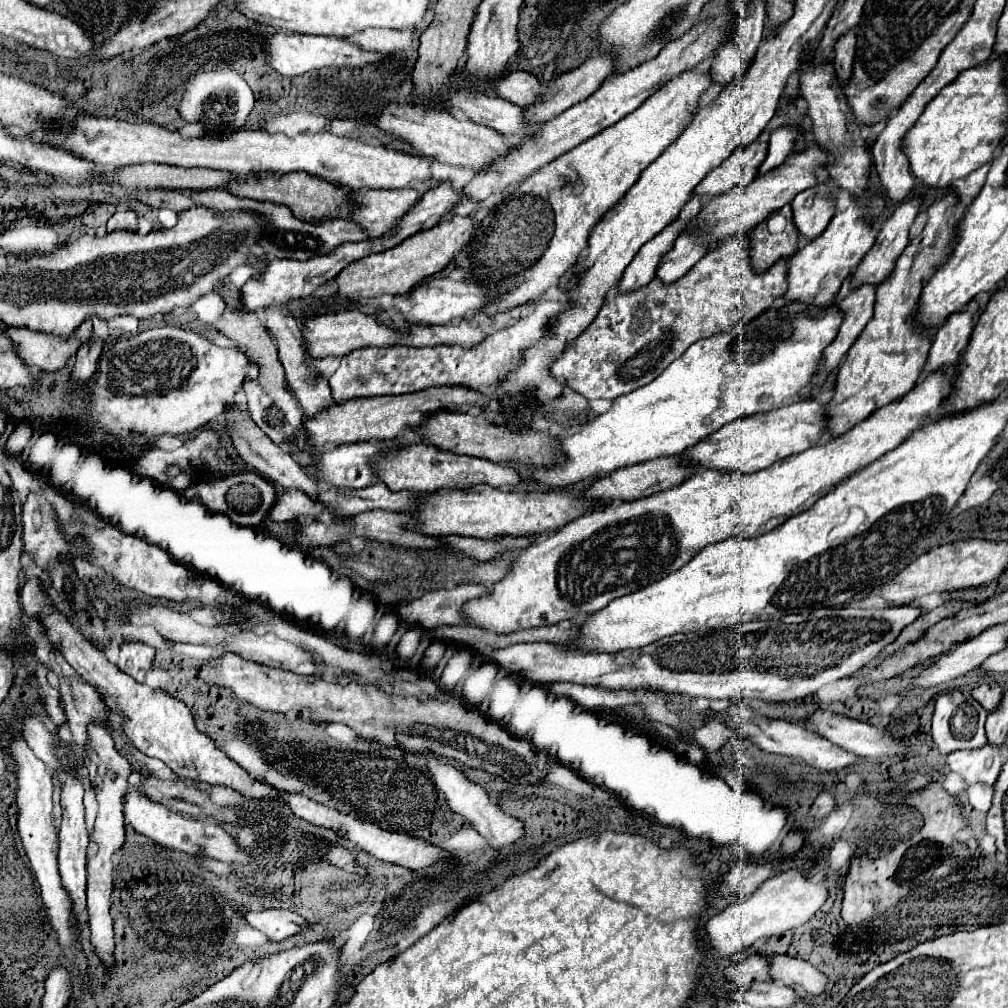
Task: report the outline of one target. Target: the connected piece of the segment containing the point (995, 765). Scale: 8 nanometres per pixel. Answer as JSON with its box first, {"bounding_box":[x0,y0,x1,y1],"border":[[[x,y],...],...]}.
{"bounding_box":[946,744,1006,786],"border":[[[986,744],[978,750],[958,750],[954,754],[948,754],[946,764],[950,772],[960,774],[968,786],[994,784],[1000,774],[1004,756],[1006,754],[1002,746]]]}

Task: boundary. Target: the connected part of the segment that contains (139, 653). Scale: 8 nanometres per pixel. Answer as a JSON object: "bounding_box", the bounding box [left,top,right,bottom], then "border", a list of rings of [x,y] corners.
{"bounding_box":[118,642,154,682],"border":[[[122,642],[118,670],[132,676],[136,682],[144,682],[146,672],[150,670],[154,660],[154,648],[144,642]]]}

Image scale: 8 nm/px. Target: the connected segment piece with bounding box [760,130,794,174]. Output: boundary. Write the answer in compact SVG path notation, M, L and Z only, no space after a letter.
M772 130L768 156L762 164L760 174L764 174L766 170L772 170L774 166L780 166L792 154L792 142L794 142L794 134L790 134L790 130Z

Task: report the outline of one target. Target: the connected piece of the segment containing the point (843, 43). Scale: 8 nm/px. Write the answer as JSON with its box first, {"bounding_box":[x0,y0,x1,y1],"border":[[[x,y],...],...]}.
{"bounding_box":[834,30,856,80],"border":[[[848,30],[834,44],[834,68],[840,80],[850,78],[850,70],[854,64],[854,50],[856,50],[856,34],[854,30]]]}

